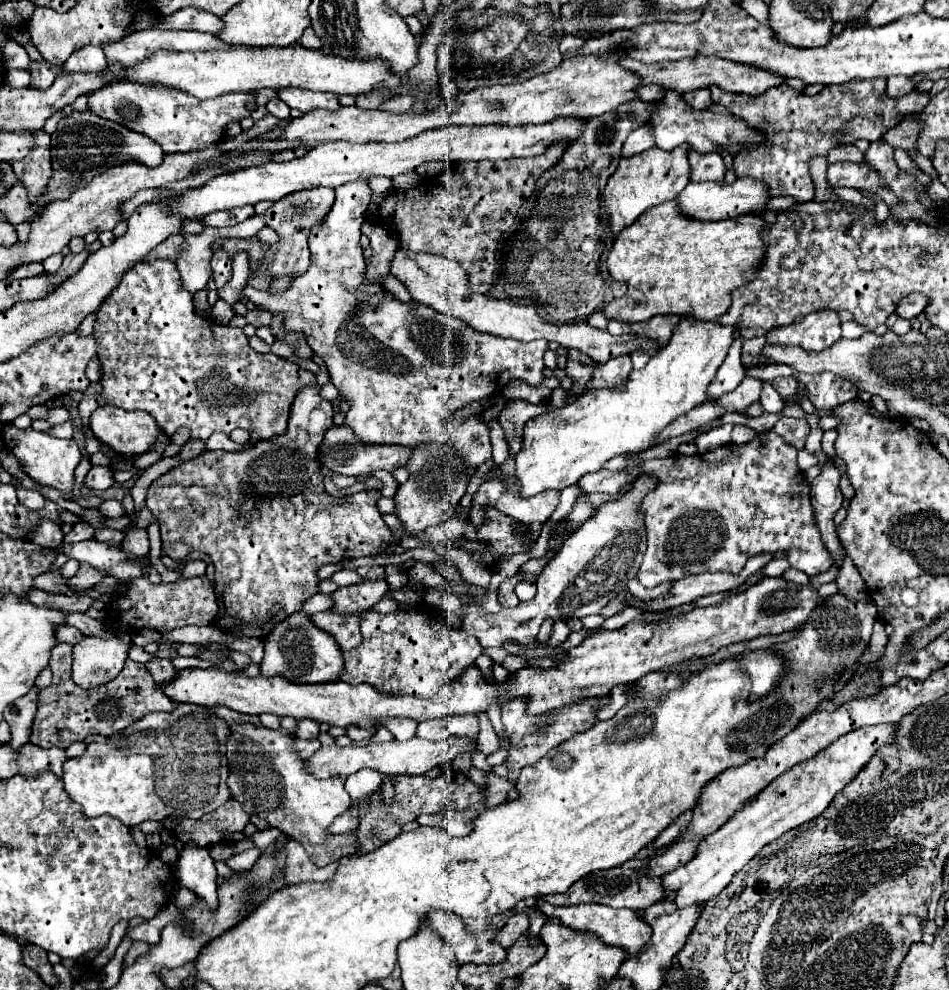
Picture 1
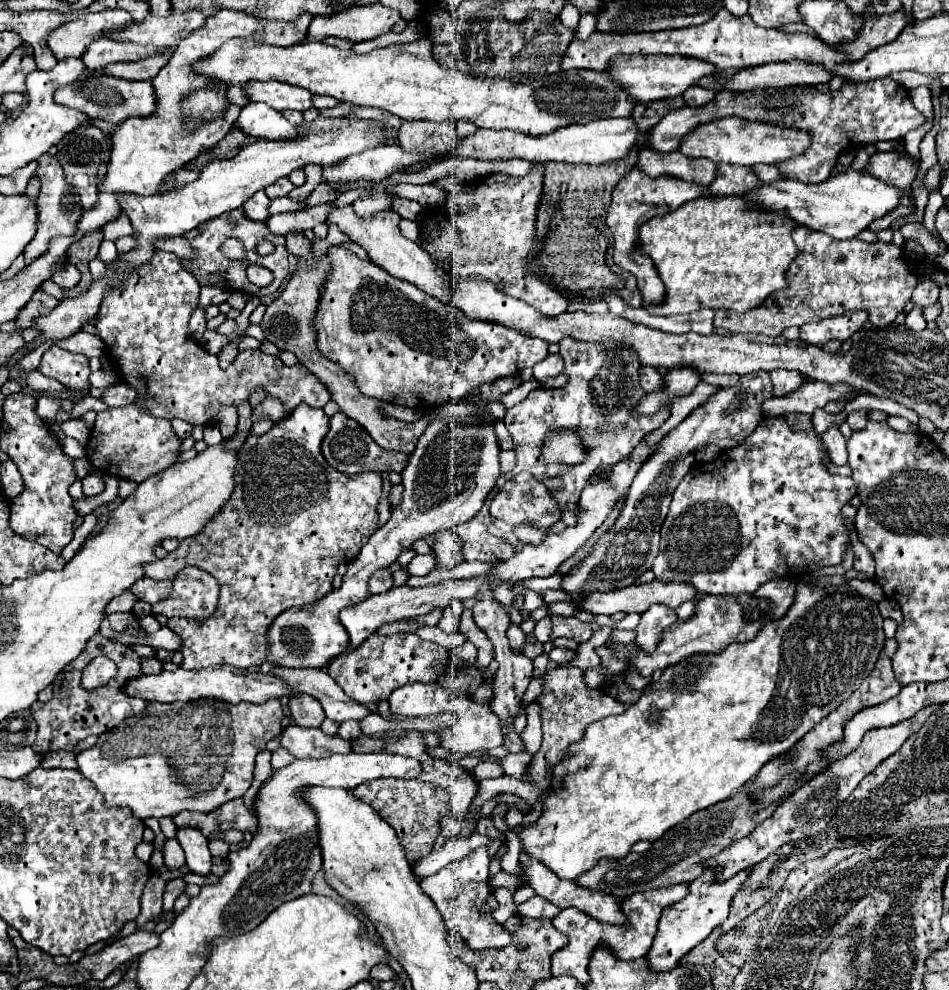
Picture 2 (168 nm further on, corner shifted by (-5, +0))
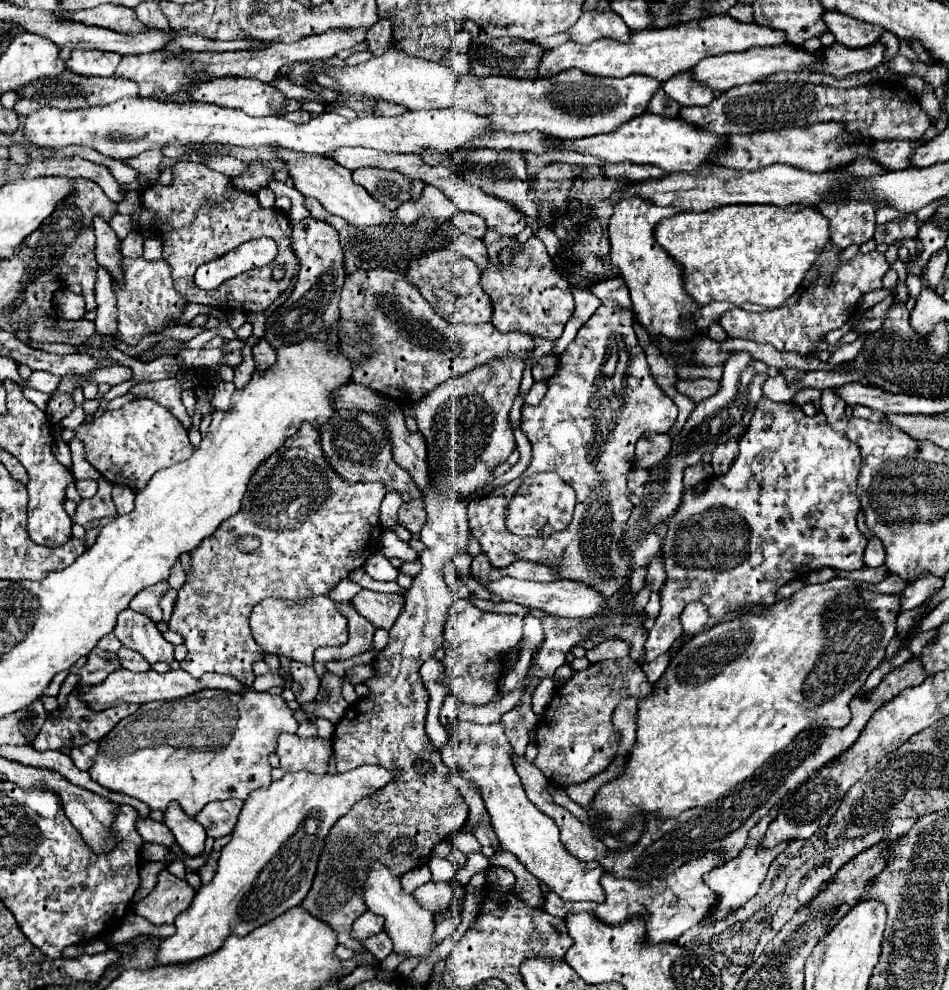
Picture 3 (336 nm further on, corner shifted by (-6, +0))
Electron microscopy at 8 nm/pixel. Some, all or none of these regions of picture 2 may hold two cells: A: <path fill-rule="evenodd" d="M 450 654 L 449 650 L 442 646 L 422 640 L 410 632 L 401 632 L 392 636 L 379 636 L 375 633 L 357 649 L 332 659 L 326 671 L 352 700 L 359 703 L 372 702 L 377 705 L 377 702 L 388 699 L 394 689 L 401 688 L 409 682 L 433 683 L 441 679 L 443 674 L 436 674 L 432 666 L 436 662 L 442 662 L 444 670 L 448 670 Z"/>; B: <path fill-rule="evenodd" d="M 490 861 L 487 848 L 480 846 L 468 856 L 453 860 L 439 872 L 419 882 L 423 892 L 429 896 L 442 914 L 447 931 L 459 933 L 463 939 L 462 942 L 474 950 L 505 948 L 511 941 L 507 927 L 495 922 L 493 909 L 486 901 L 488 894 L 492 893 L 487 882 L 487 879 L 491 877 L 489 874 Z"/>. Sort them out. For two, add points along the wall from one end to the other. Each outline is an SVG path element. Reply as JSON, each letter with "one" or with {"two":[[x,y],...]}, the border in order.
{"A":"one","B":"one"}

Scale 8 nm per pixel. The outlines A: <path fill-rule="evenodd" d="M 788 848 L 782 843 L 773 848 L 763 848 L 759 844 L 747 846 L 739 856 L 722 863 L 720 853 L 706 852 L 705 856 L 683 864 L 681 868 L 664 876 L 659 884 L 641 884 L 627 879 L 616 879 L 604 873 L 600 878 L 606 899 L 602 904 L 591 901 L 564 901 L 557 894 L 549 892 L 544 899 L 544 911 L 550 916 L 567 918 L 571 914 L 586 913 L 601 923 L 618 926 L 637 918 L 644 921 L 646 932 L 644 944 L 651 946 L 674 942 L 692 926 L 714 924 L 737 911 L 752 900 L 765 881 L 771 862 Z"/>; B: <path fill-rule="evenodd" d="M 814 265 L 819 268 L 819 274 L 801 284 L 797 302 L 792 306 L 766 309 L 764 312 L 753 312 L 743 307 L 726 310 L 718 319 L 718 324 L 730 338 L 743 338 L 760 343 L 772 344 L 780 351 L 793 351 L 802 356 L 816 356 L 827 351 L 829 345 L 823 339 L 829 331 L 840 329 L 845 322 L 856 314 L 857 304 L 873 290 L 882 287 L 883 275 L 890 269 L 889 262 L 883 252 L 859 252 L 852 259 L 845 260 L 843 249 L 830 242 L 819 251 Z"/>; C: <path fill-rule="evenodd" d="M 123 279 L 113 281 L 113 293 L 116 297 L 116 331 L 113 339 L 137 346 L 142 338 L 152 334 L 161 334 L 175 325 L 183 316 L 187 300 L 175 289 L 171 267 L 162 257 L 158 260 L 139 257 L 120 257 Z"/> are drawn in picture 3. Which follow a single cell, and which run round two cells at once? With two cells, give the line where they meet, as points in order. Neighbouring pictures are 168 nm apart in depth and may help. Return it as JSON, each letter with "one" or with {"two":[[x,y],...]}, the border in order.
{"A":{"two":[[722,864],[713,867],[702,876],[703,882],[715,895],[714,903],[703,923]]},"B":"one","C":"one"}

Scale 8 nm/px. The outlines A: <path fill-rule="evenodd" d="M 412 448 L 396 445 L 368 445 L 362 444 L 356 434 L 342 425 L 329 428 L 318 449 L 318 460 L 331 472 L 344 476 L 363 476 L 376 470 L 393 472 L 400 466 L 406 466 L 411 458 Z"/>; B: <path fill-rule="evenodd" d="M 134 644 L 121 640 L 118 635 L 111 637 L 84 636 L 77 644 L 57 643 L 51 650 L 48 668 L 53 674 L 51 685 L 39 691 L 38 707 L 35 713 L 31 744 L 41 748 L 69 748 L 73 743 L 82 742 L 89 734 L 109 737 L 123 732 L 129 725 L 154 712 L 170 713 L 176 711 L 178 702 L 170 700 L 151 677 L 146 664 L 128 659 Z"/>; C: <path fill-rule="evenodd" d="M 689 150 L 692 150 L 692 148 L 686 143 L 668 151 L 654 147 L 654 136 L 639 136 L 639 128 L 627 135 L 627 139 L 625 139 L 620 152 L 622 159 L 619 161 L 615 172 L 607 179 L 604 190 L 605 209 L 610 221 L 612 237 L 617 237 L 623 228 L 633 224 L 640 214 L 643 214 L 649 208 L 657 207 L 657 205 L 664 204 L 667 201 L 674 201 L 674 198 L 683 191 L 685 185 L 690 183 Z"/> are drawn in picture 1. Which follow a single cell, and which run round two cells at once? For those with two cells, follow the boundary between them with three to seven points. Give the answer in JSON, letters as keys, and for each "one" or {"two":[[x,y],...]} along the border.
{"A":"one","B":{"two":[[73,645],[71,677],[84,688],[112,679],[120,672],[127,658]]},"C":{"two":[[653,147],[648,147],[639,153],[622,158]]}}

